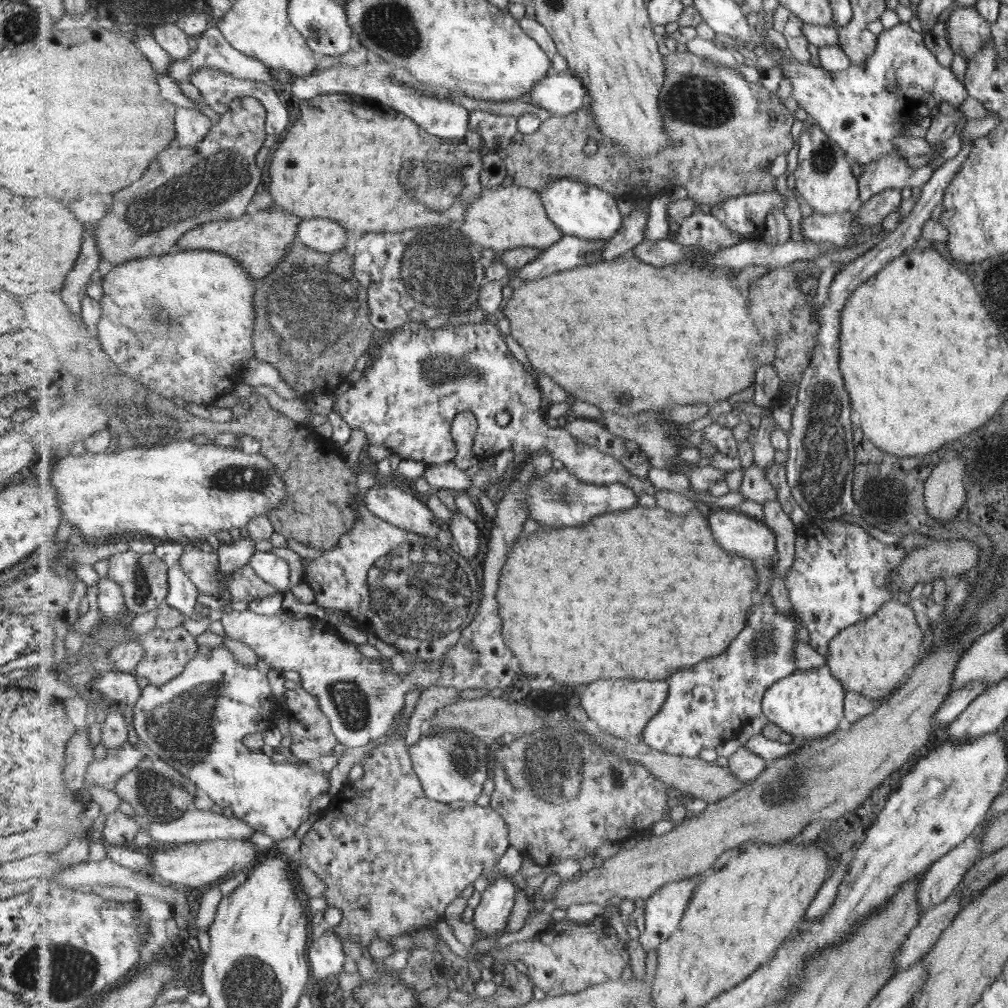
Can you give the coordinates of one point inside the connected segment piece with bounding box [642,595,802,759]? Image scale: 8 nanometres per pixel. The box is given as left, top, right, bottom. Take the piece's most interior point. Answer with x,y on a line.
709,704

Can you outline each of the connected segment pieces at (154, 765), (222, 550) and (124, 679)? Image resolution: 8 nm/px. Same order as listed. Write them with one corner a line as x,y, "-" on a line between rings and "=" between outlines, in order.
153,756
121,778
113,791
133,808
138,820
152,822
179,820
180,816
196,808
195,800
199,798
199,784
195,784
194,780
183,775
177,768
171,767
167,760
=
251,535
233,540
229,544
221,543
217,550
221,562
219,572
223,576
233,576
239,568
251,562
255,547
255,539
=
104,670
101,674
101,688
99,695
103,695
112,704
137,704
142,696
141,686
135,678
135,673

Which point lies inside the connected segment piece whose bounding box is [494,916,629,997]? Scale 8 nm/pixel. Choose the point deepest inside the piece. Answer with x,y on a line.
598,954

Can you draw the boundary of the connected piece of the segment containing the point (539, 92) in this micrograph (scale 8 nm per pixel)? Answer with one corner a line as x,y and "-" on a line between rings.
571,70
550,74
526,95
528,102
554,115
578,111
589,100
589,89
583,79

